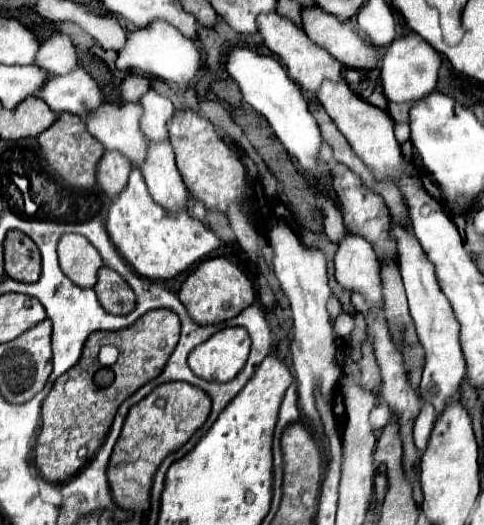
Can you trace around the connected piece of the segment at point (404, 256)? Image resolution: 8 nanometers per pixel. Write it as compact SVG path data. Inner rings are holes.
M397 221L391 223L393 223L393 239L397 239L397 265L401 269L401 277L407 289L411 317L415 321L419 341L427 353L421 379L421 399L429 401L435 407L435 411L441 413L445 409L447 397L459 397L459 387L461 381L465 379L465 359L459 345L459 323L449 305L449 299L445 299L437 283L433 263L425 257L425 251L421 249L417 237Z

